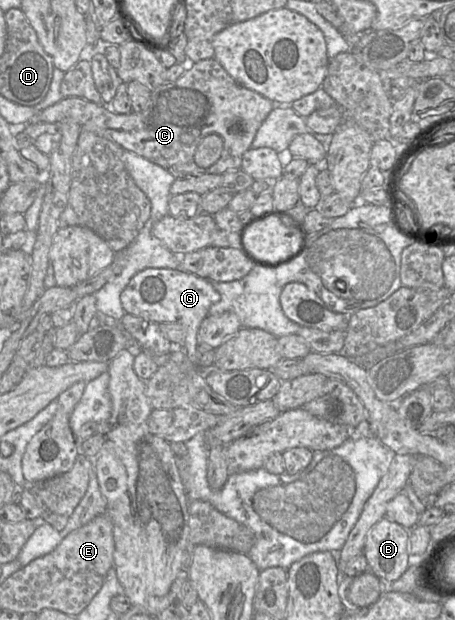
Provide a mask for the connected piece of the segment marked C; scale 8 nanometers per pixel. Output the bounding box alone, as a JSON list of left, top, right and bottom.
[31,59,274,179]

